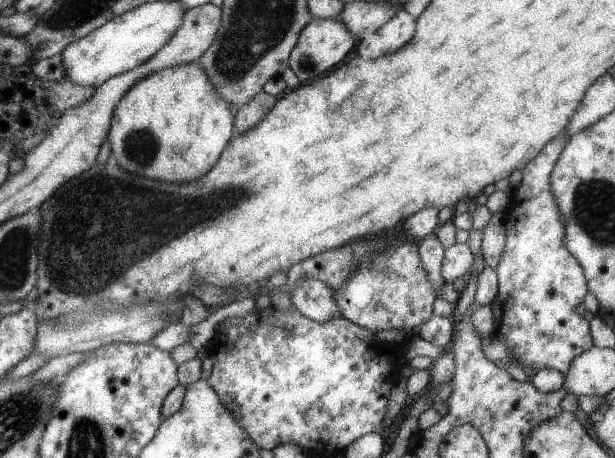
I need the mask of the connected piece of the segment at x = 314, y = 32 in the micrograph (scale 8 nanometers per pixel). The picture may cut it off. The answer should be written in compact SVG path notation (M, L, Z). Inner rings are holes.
M312 18L298 32L296 43L288 54L287 65L297 77L298 83L306 83L334 67L352 49L354 39L341 21L334 18Z

